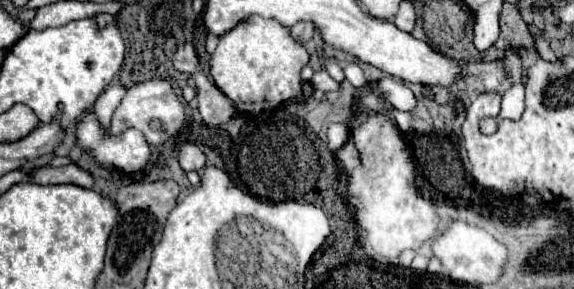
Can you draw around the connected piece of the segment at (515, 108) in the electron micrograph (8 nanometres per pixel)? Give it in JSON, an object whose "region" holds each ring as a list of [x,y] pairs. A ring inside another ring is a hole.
{"region":[[[515,82],[503,96],[501,102],[501,118],[511,118],[511,120],[519,120],[523,114],[523,98],[525,98],[525,90],[521,82]]]}

